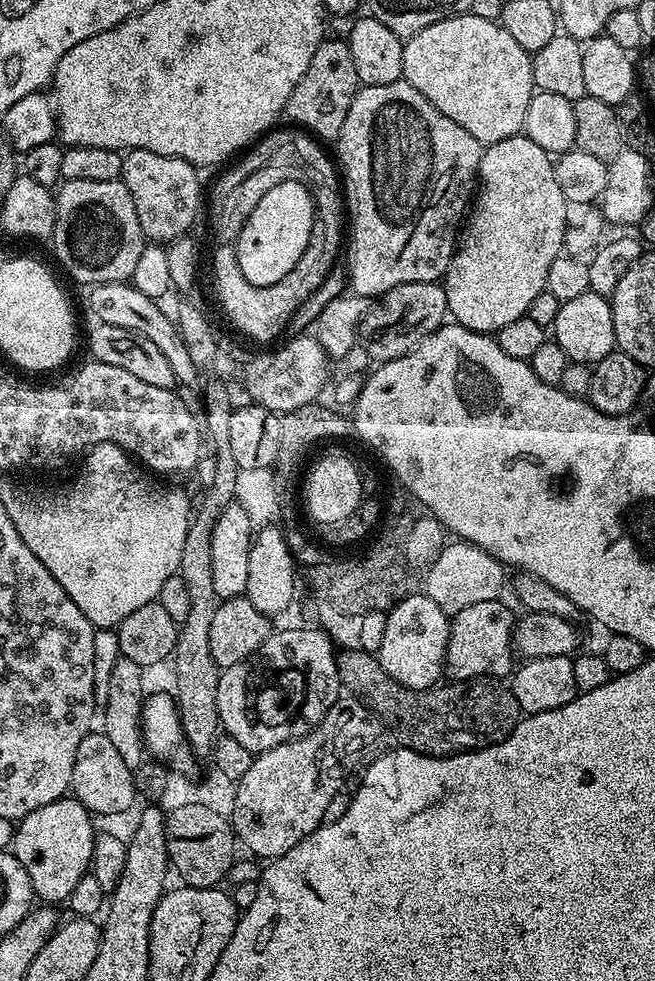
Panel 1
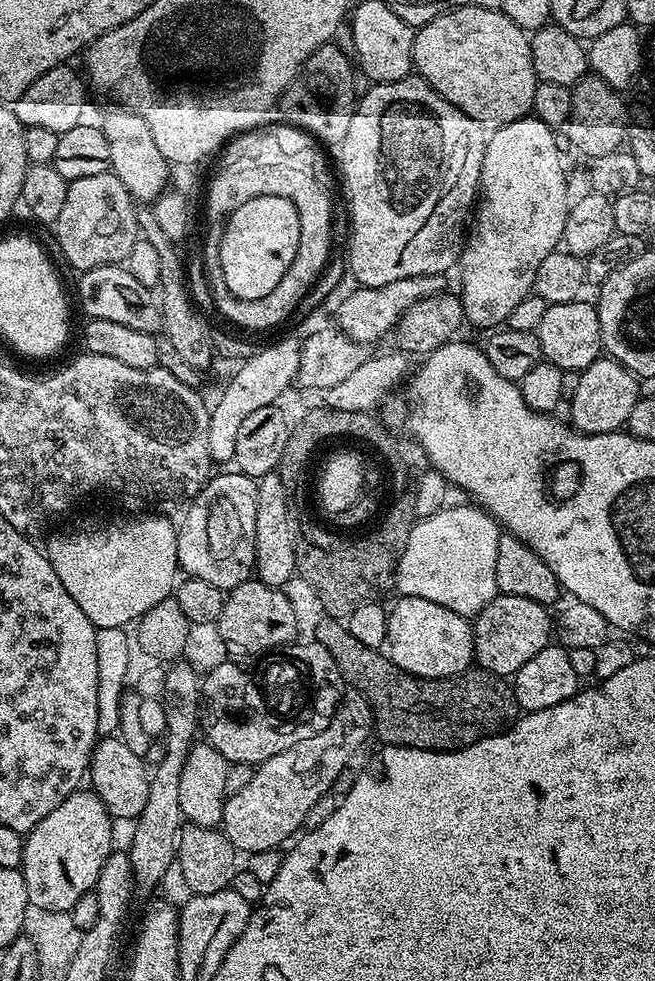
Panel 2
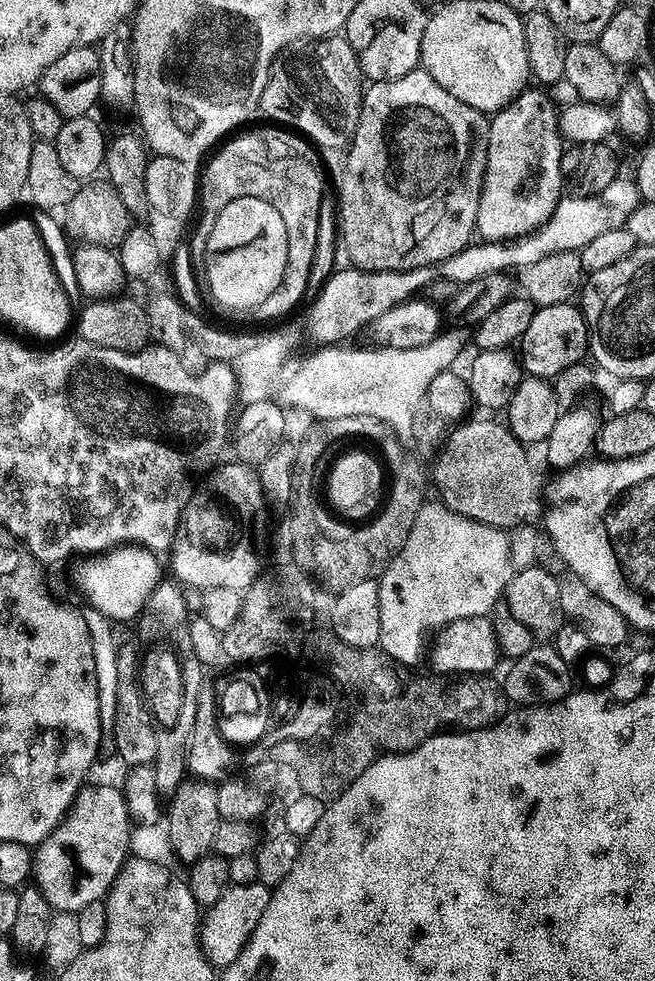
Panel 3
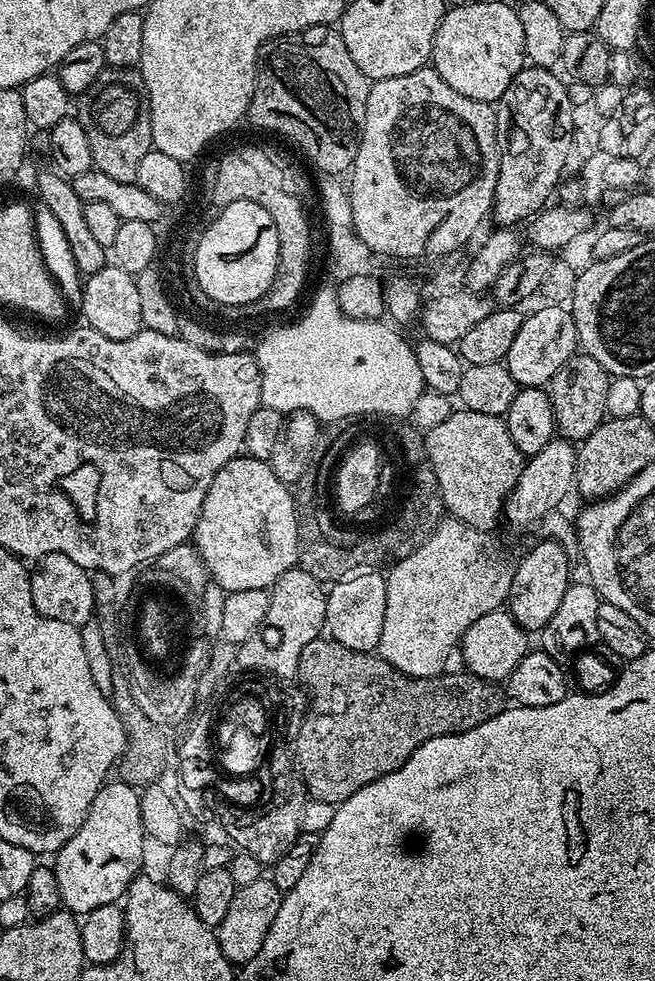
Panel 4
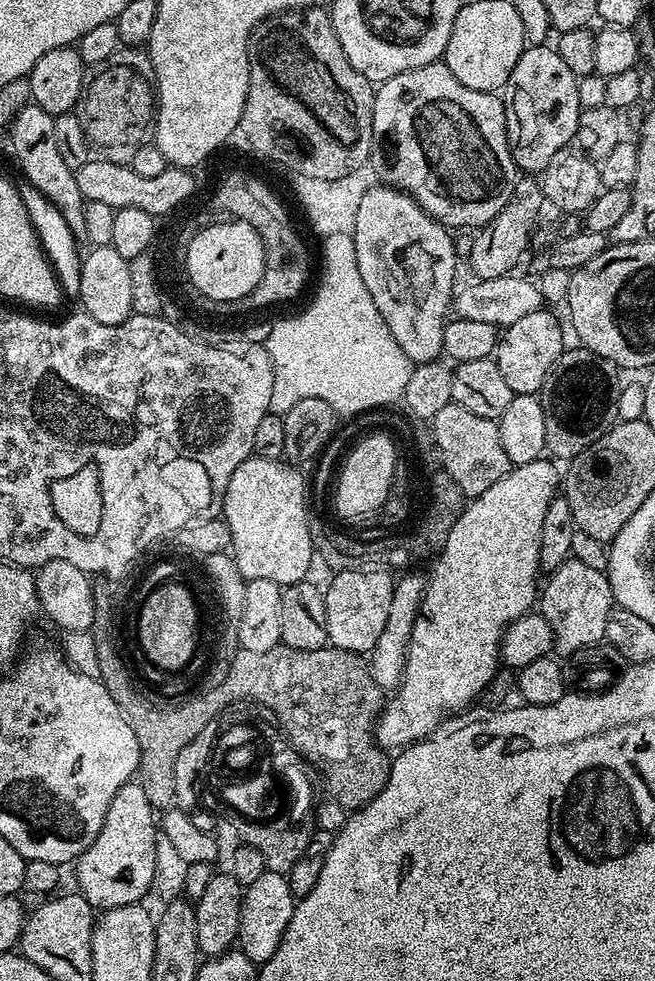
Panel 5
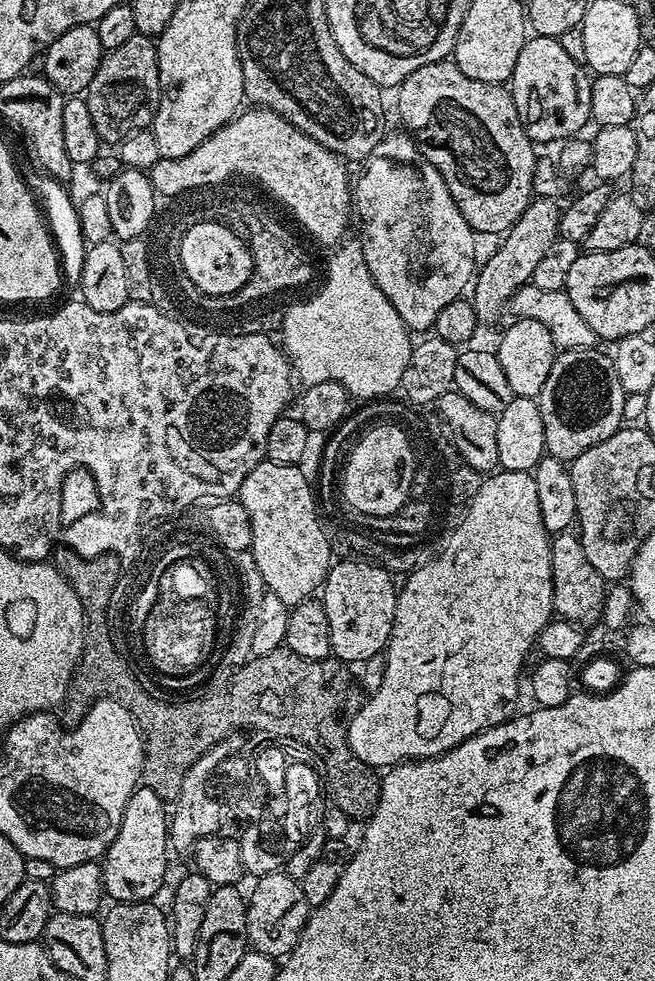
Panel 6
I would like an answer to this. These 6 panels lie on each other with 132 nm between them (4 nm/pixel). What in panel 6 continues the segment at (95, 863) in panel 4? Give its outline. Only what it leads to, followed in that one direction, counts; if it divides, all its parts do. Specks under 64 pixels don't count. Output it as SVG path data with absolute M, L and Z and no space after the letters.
M137 787L124 811L122 826L102 857L103 891L112 895L113 901L148 902L163 886L170 853L169 823L165 800L150 787Z

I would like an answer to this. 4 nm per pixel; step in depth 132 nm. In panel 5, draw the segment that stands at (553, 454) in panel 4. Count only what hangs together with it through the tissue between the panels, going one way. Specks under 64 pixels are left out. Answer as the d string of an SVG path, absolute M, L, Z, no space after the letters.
M541 458L509 467L508 473L498 478L490 490L482 490L482 494L469 499L464 513L454 522L454 530L450 530L444 547L435 557L432 577L427 577L424 585L424 597L420 599L420 610L410 634L400 687L391 693L376 721L374 735L381 748L403 750L409 744L429 739L451 712L470 707L479 696L487 693L488 685L502 664L504 632L520 616L533 611L538 600L536 575L542 572L542 526L546 510L562 484L561 473L556 473L555 466L551 459Z

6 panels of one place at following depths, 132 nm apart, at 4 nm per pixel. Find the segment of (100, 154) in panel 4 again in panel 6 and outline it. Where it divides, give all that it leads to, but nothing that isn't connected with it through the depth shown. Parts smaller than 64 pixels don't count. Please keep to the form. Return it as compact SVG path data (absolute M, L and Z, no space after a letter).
M139 34L129 38L123 46L109 48L100 59L98 70L90 82L86 99L94 130L105 145L119 145L131 132L151 125L160 101L160 71L156 57L156 40Z

